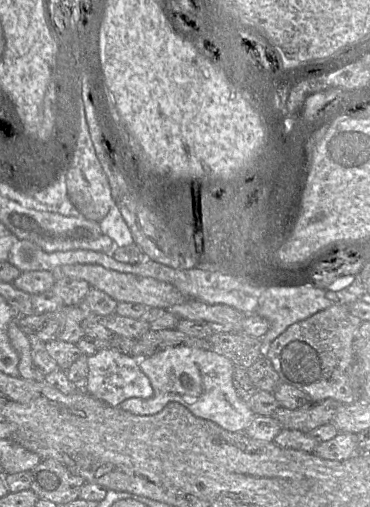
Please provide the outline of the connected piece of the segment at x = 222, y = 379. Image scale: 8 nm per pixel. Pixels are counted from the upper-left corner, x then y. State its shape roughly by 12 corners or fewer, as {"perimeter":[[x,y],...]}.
{"perimeter":[[166,348],[140,358],[153,396],[122,410],[148,416],[178,402],[243,432],[255,416],[235,365],[212,350]]}

